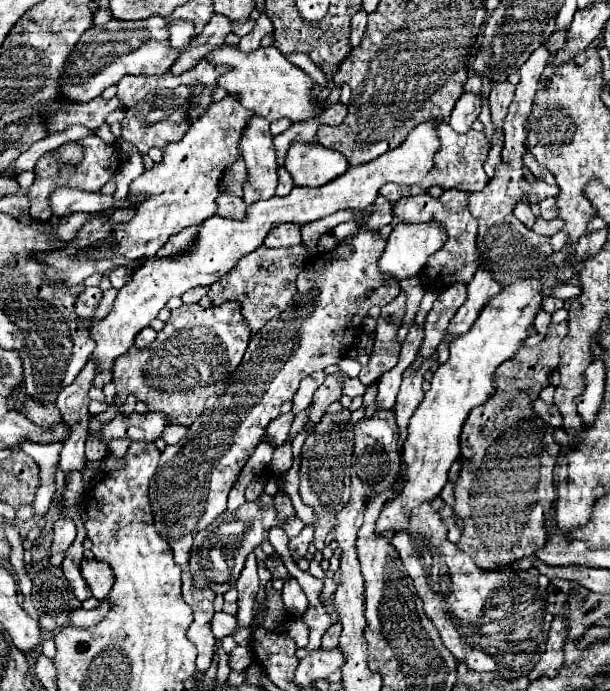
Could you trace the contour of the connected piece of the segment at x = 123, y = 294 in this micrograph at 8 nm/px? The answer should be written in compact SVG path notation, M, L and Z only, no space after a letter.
M421 123L407 135L407 139L397 149L369 163L349 167L345 175L339 175L337 179L325 183L325 187L317 187L317 189L293 187L291 193L285 197L271 197L267 201L251 203L247 205L247 213L243 221L223 219L219 215L213 215L205 219L205 223L201 223L199 233L187 251L171 257L153 257L129 265L125 285L117 293L119 297L113 303L113 311L109 311L107 317L95 321L93 327L89 329L91 339L97 343L91 353L91 359L97 365L95 379L91 385L103 387L105 383L111 381L113 359L127 353L133 347L135 335L143 327L151 325L151 321L157 317L157 313L165 307L165 303L171 297L181 297L185 291L197 285L215 283L221 275L225 275L225 271L229 271L229 267L233 267L233 263L237 263L237 259L241 259L241 255L247 255L249 251L261 247L267 233L281 223L307 225L341 209L365 209L375 201L381 185L389 181L407 183L407 185L421 183L421 179L433 167L433 155L437 153L437 147L439 147L439 139L435 135L435 123Z

